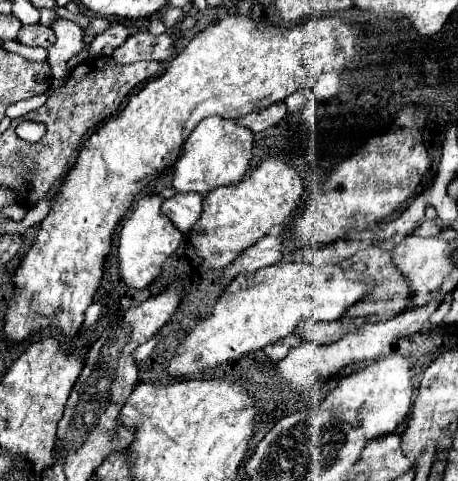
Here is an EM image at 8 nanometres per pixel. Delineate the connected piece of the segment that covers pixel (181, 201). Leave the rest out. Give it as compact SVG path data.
M174 194L164 200L162 214L172 220L180 232L188 232L202 214L202 196L200 194Z

